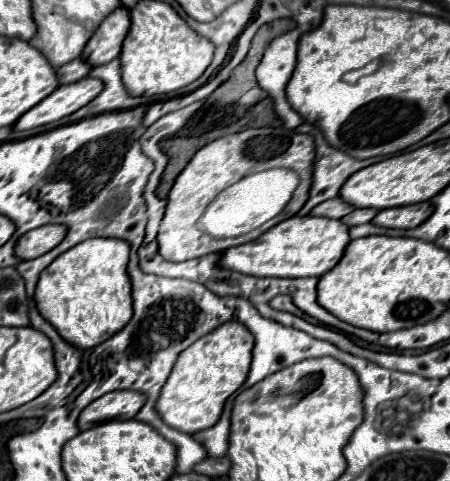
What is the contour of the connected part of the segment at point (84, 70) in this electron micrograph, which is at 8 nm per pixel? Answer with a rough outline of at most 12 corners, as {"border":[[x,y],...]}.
{"border":[[76,58],[56,68],[58,84],[72,84],[88,76],[90,66]]}

